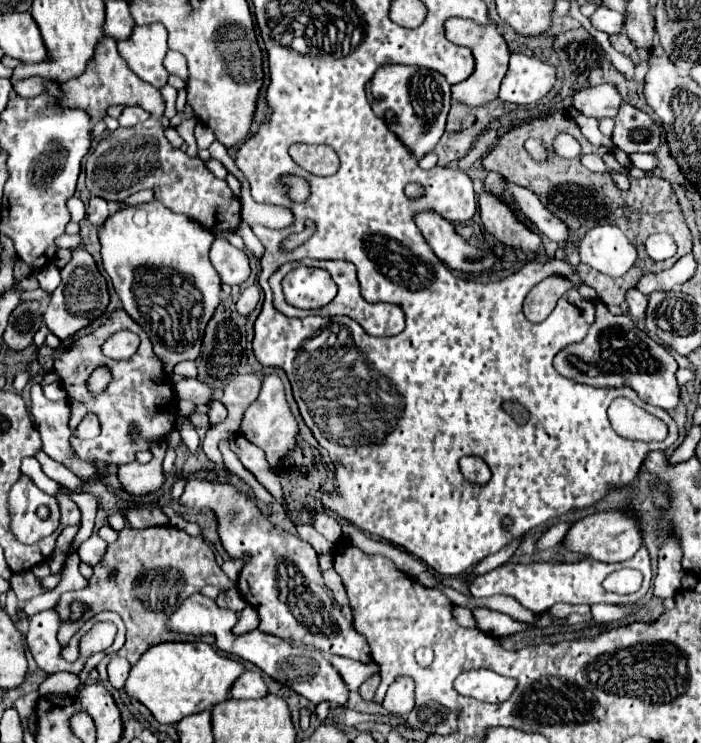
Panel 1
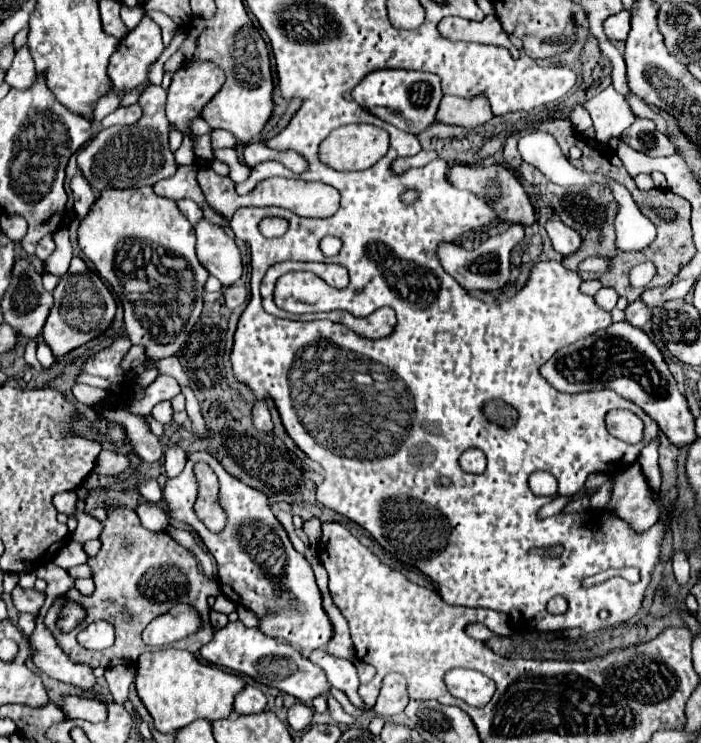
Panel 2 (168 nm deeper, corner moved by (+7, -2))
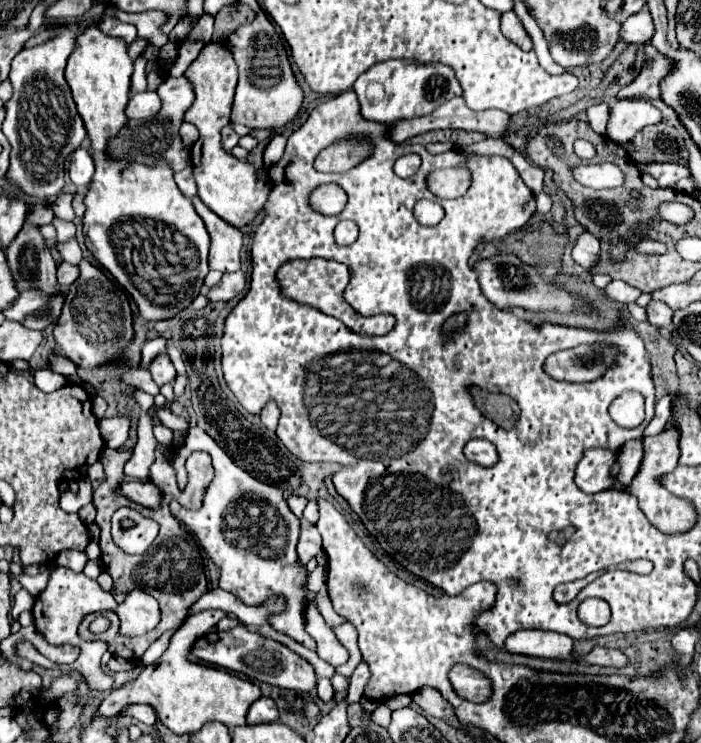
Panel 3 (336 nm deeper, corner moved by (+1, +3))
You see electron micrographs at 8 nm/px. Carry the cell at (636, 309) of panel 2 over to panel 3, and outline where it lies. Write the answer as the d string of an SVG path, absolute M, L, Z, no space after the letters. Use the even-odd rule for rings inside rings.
M651 300L649 306L647 306L647 318L651 324L659 326L659 328L665 328L671 324L671 318L673 318L673 310L667 308L667 304L663 302L657 302L657 300Z

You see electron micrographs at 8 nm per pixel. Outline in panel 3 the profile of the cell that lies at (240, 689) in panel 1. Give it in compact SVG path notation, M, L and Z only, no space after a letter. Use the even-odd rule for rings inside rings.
M263 696L259 698L247 714L247 724L269 724L269 722L277 722L279 720L279 712L277 706L271 698Z

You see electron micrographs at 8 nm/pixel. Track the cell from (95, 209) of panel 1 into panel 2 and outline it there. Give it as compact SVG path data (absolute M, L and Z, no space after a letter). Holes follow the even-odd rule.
M75 177L71 181L71 189L73 189L73 197L75 197L75 213L79 217L85 217L89 213L89 209L93 207L93 203L97 201L95 193L83 177Z

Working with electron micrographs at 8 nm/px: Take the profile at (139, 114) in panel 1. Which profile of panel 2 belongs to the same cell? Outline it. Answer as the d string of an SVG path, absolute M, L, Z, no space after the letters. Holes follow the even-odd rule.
M129 105L129 107L115 109L101 123L103 123L103 127L111 127L111 125L133 125L133 123L139 121L139 117L141 117L141 107L139 105Z

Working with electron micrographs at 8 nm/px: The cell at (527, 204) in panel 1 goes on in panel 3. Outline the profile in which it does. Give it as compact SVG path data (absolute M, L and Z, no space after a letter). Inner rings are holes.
M589 232L579 234L573 246L573 260L585 270L591 270L599 262L599 240Z

